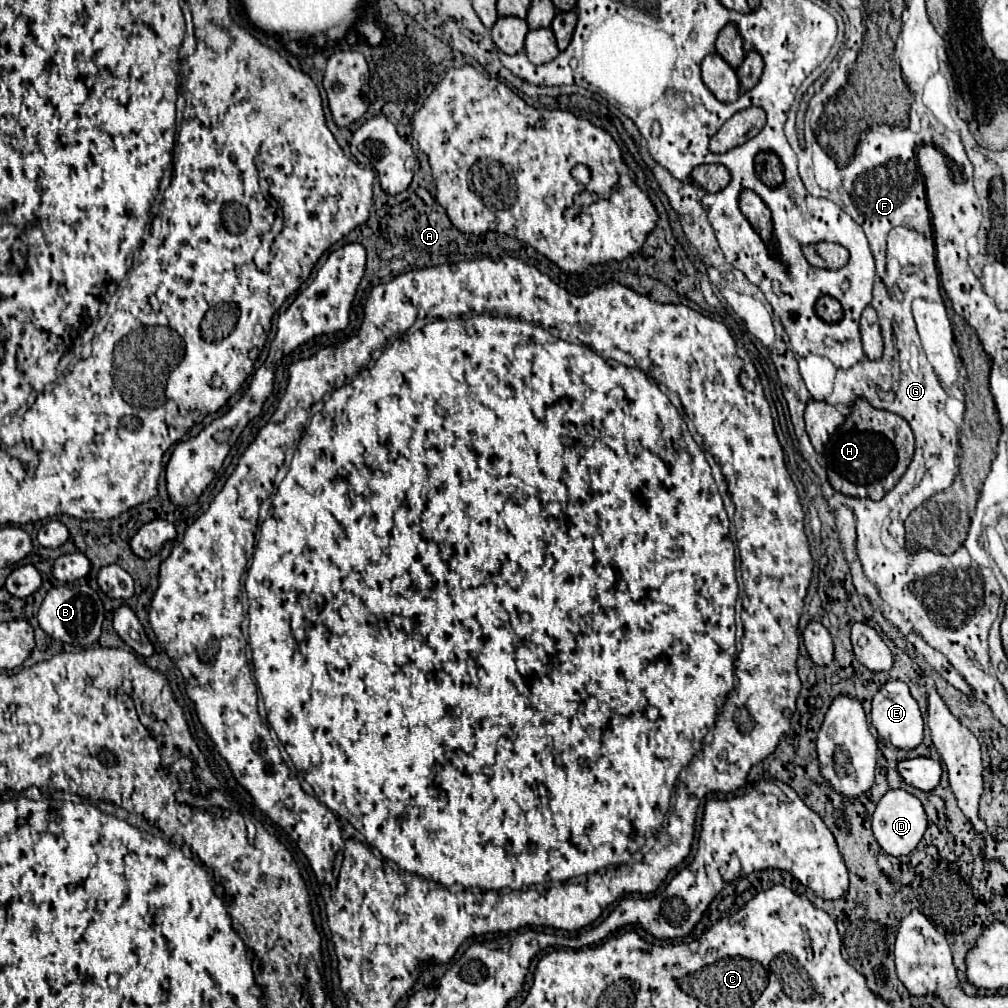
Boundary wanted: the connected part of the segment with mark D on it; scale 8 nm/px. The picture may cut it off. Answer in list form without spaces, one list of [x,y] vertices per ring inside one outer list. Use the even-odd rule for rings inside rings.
[[[889,790],[877,802],[871,822],[873,822],[873,836],[875,836],[877,844],[881,846],[883,852],[887,852],[891,856],[909,854],[919,844],[919,840],[923,838],[925,828],[927,828],[927,816],[925,816],[921,802],[905,790]]]

